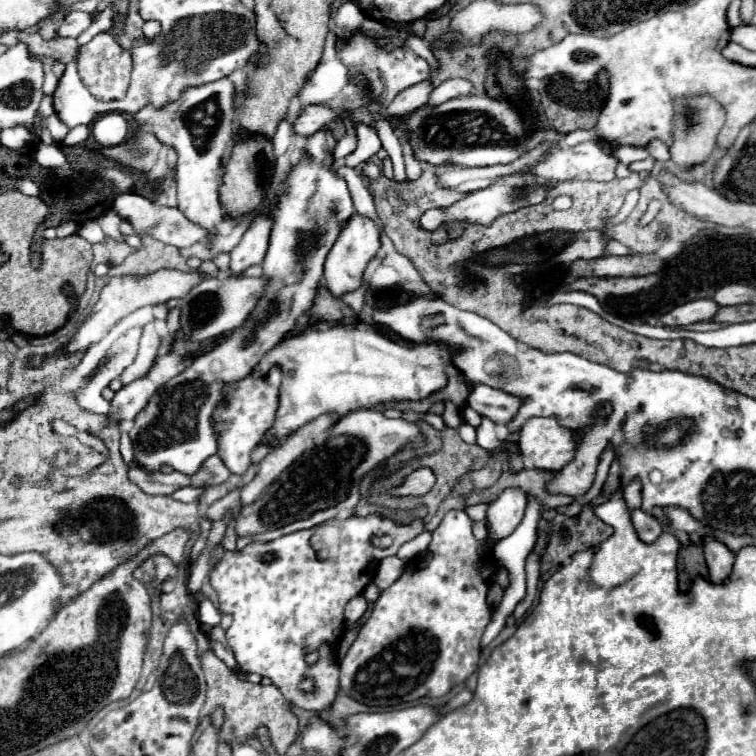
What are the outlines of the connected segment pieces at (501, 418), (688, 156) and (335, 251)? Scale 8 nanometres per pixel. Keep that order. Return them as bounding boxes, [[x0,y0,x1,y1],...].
[[467,385,519,425],[669,95,725,169],[325,213,381,297]]

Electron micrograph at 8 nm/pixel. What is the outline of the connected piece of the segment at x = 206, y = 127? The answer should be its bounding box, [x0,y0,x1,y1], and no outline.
[133,77,250,239]

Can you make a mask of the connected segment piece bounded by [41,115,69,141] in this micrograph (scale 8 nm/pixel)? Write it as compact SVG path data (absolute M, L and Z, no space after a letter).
M51 115L51 117L43 119L41 123L43 123L43 125L47 125L47 129L51 131L51 135L53 135L57 141L59 141L59 139L63 139L63 137L69 133L67 125L65 125L57 115Z

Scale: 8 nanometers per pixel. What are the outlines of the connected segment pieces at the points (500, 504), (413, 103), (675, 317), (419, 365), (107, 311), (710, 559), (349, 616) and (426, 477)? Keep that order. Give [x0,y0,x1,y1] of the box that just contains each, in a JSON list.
[[487,487,525,539],[385,79,433,123],[659,299,719,327],[255,325,451,445],[67,269,207,353],[703,539,735,585],[345,595,367,625],[393,469,435,495]]

